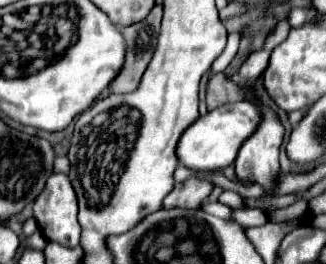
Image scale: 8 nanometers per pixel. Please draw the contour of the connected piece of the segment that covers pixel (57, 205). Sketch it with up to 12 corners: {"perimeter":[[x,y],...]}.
{"perimeter":[[53,174],[35,200],[49,242],[75,248],[81,226],[67,174]]}

